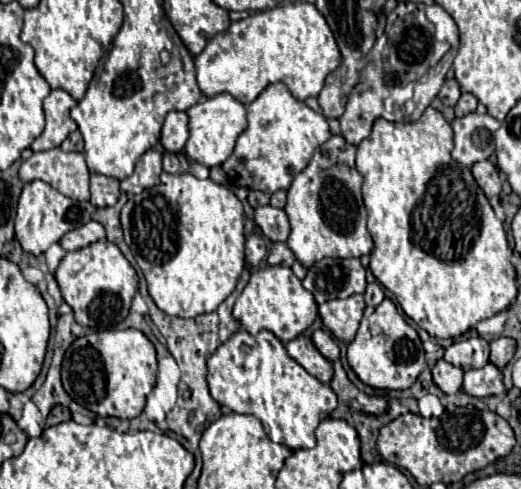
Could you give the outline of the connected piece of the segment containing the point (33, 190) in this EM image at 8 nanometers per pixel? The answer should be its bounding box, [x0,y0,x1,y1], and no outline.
[16,181,96,255]

